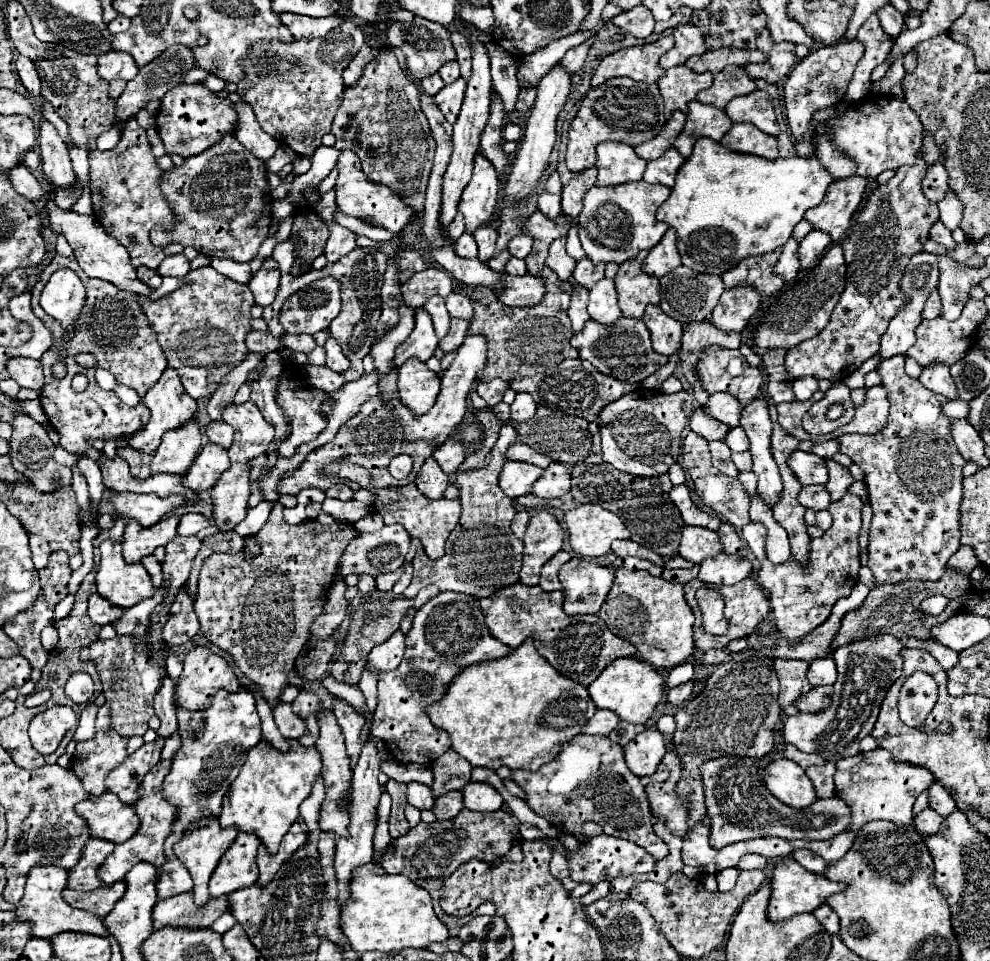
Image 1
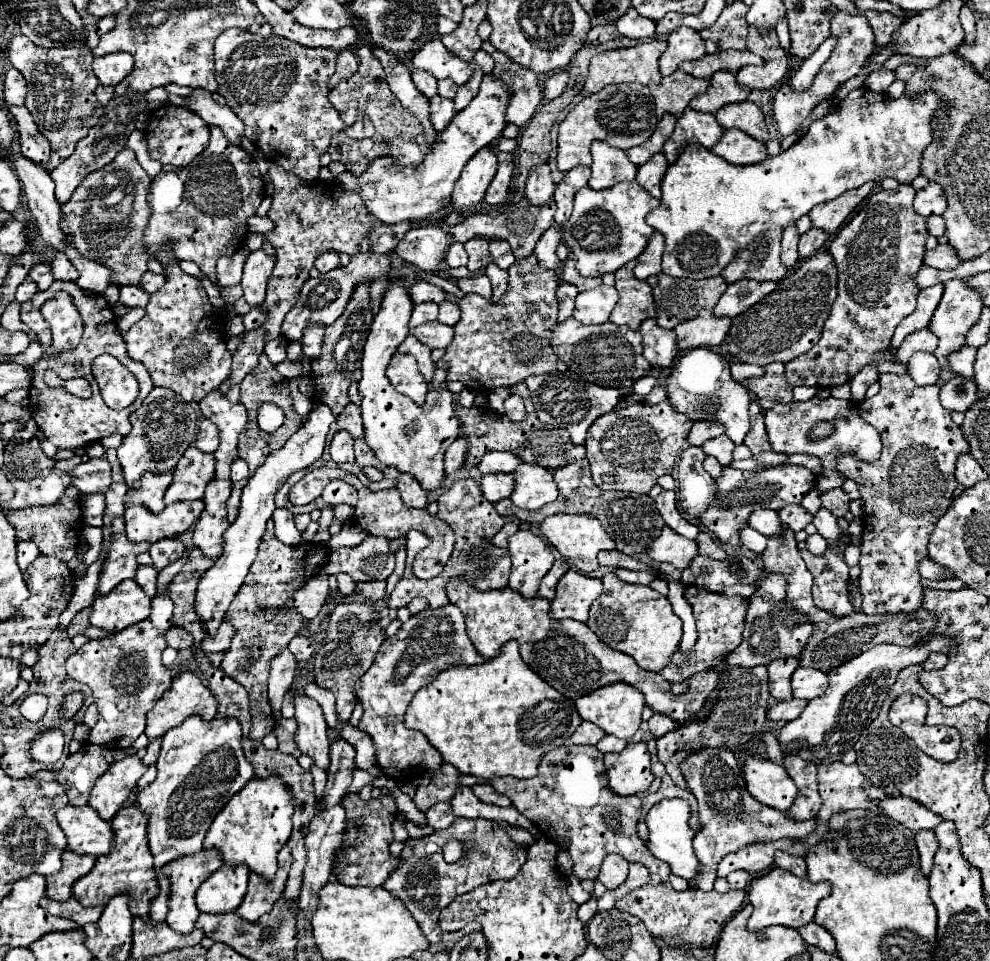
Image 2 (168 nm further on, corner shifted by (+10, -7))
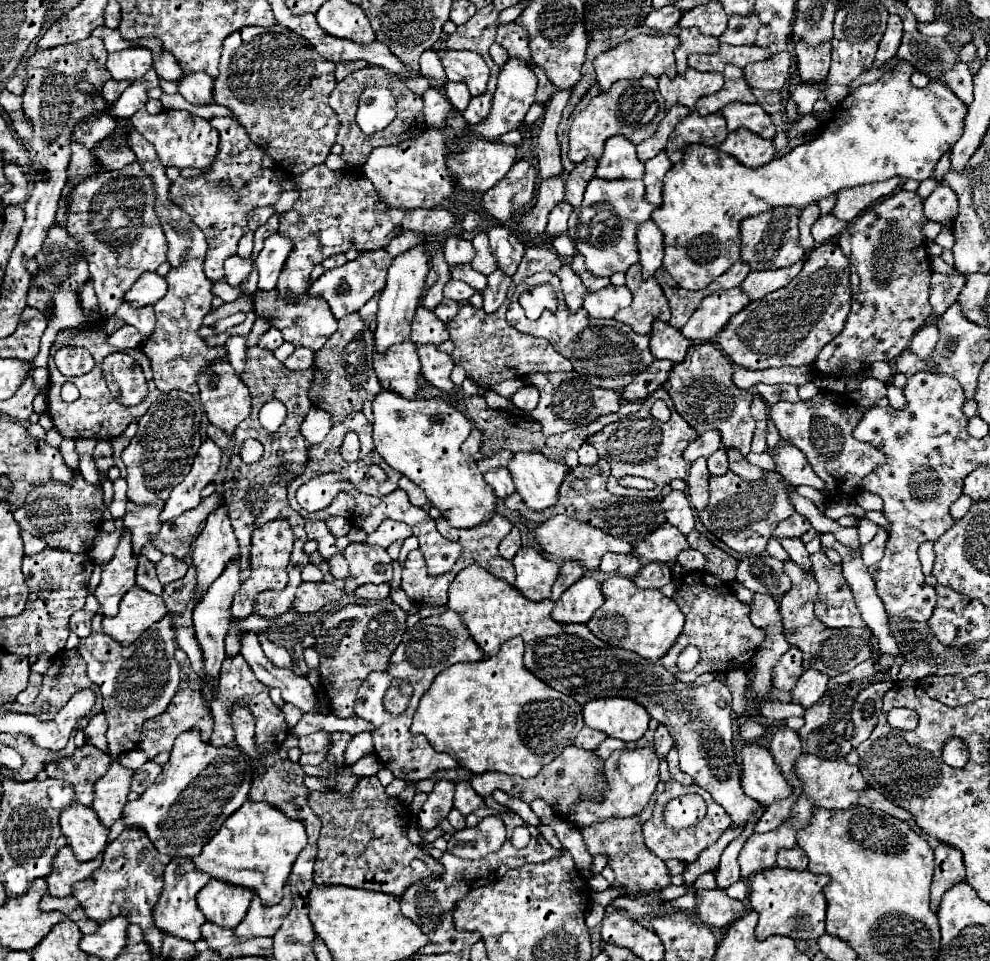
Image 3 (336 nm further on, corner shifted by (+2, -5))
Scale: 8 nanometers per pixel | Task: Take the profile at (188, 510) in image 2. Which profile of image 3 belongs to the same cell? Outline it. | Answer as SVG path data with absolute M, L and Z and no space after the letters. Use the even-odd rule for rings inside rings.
M212 493L210 497L202 499L200 505L188 513L182 513L176 517L176 521L162 523L162 529L152 537L152 545L158 547L164 555L174 555L184 559L194 543L194 537L198 533L200 523L220 505L222 497L218 493Z

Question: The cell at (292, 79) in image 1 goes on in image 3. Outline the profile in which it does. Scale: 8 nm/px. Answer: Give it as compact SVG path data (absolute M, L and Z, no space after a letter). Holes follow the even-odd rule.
M272 25L268 29L244 27L224 39L220 75L214 81L214 101L234 111L236 119L244 125L250 139L264 153L268 153L280 169L284 169L286 173L302 173L314 165L324 163L324 159L330 155L332 145L336 143L340 121L328 105L328 95L334 85L334 63L324 61L304 37L282 25Z

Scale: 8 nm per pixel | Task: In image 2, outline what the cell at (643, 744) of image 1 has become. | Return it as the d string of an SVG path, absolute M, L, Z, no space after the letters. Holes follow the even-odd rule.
M630 743L620 753L606 753L604 765L614 795L644 793L654 781L646 743Z

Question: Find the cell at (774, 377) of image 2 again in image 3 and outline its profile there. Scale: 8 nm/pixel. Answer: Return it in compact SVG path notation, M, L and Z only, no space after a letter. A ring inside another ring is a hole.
M758 383L756 385L758 395L772 407L780 401L790 401L796 403L798 397L798 387L796 385L766 385L766 383Z

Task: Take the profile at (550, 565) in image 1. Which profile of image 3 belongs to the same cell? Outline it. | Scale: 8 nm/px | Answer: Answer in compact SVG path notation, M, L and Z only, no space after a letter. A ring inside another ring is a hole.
M566 561L566 563L562 565L562 569L560 569L560 575L558 575L554 587L552 587L552 601L558 601L560 595L562 595L572 583L576 583L582 575L584 575L584 569L582 569L576 561Z

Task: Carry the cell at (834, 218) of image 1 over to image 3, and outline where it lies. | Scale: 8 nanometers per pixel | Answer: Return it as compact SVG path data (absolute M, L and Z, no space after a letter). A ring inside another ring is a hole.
M892 177L884 183L876 183L876 185L858 185L856 189L842 189L836 195L836 205L832 209L834 217L840 217L844 221L852 221L856 215L860 215L870 203L878 201L880 197L890 195L898 185L900 185L900 177Z

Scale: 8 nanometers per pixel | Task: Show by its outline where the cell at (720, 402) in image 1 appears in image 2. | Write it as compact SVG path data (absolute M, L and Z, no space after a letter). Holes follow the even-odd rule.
M700 421L700 423L694 423L692 429L690 429L690 435L688 435L688 443L692 447L702 447L704 441L708 439L714 439L718 435L724 433L724 427L720 427L720 423L708 423L708 421Z

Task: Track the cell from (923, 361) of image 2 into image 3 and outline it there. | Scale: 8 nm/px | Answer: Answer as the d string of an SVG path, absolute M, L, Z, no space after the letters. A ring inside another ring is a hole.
M930 323L930 325L924 325L924 327L914 335L914 339L912 339L912 343L910 343L910 351L916 353L916 355L926 363L926 367L928 367L930 371L936 371L936 363L932 361L932 349L934 349L936 341L938 341L938 329L936 329L934 323Z

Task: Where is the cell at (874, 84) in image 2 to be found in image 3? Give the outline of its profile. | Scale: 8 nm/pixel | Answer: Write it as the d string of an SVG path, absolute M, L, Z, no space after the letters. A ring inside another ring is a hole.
M958 63L954 69L944 73L942 81L968 105L972 101L972 75L966 63Z

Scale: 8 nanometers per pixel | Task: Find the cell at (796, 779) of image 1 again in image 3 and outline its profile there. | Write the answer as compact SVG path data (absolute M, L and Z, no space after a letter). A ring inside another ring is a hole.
M748 743L742 749L742 789L764 807L792 795L792 785L780 773L772 753L764 745Z

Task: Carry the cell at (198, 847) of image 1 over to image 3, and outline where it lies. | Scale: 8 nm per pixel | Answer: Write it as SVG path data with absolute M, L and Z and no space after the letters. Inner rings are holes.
M172 859L166 865L164 871L164 891L156 903L154 909L154 923L158 929L162 929L164 933L172 933L176 937L188 939L188 941L196 941L200 939L200 925L206 921L204 913L200 913L200 907L196 905L196 893L210 881L210 877L204 877L204 873L200 873L196 869L196 865L192 865L192 859Z

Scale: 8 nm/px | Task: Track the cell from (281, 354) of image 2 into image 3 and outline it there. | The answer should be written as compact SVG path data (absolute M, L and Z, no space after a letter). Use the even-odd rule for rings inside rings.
M270 327L262 337L260 337L260 347L262 349L270 349L270 351L276 351L280 345L284 343L284 339L282 339L282 333L276 329L276 327Z

